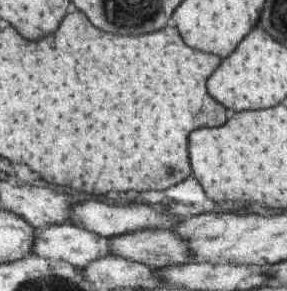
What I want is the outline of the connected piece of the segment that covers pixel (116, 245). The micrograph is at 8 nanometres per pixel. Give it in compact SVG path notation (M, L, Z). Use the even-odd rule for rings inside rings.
M172 229L141 230L111 240L110 254L156 270L190 263L193 257L187 241Z

